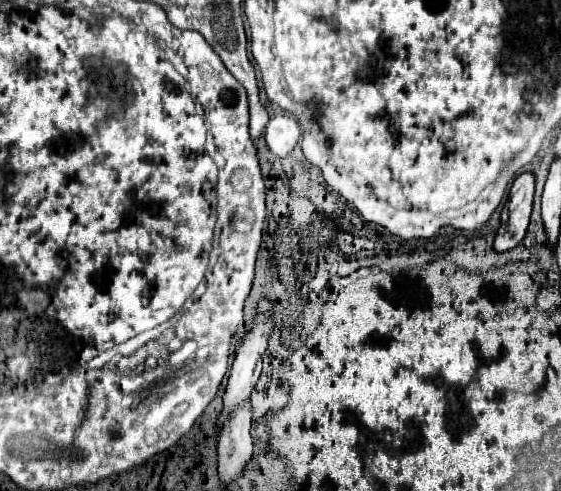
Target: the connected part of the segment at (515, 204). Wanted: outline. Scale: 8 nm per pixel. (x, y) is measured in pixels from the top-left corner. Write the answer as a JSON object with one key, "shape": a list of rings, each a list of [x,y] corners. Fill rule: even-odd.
{"shape":[[[521,173],[509,191],[509,199],[501,211],[501,225],[495,237],[495,251],[509,251],[519,245],[525,237],[531,209],[533,209],[533,193],[535,193],[535,175]]]}

